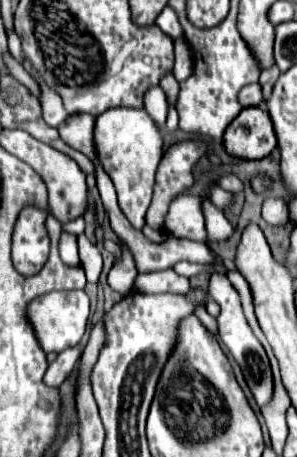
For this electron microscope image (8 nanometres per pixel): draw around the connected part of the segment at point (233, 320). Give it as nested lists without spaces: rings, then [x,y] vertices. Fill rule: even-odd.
[[[212,274],[209,279],[208,290],[210,290],[210,298],[216,300],[222,308],[220,316],[218,316],[218,328],[220,328],[220,340],[226,344],[226,348],[230,350],[230,354],[234,356],[234,360],[240,364],[242,372],[244,372],[244,378],[246,378],[246,384],[250,386],[258,406],[264,406],[270,396],[272,396],[272,372],[270,372],[270,362],[268,362],[268,356],[262,348],[262,344],[258,342],[258,338],[252,334],[246,318],[244,318],[244,312],[242,312],[242,306],[240,306],[240,296],[234,294],[234,288],[232,284],[228,282],[226,275]]]

